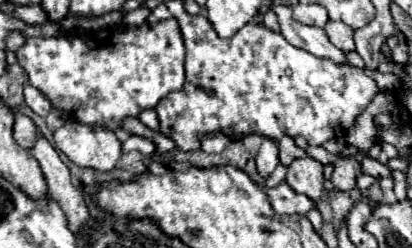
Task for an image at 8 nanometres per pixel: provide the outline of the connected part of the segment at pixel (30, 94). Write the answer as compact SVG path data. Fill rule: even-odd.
M24 86L24 104L42 118L46 118L50 112L50 102L46 102L46 98L42 98L42 94L38 94L38 90L32 86Z

